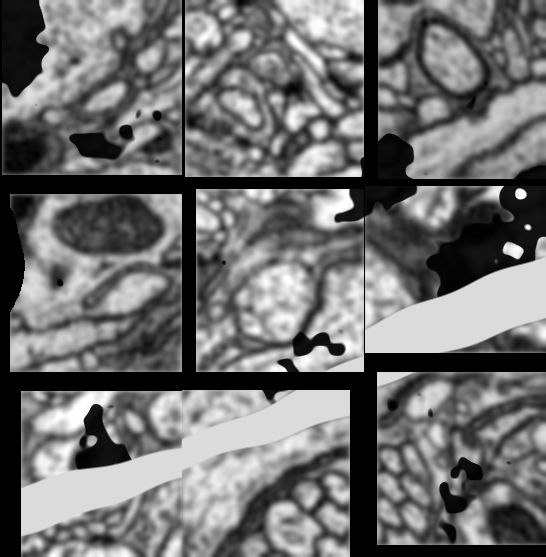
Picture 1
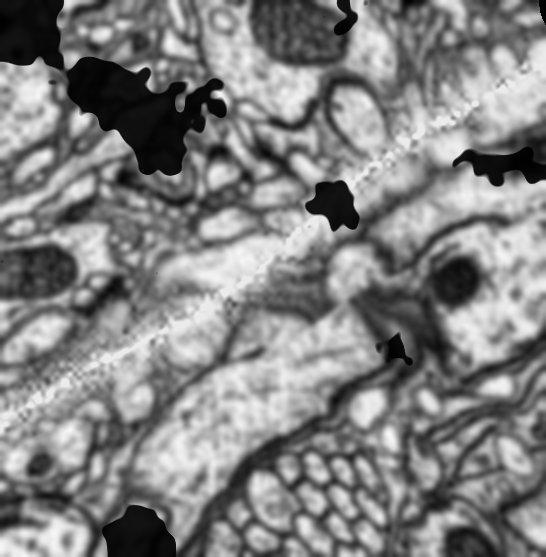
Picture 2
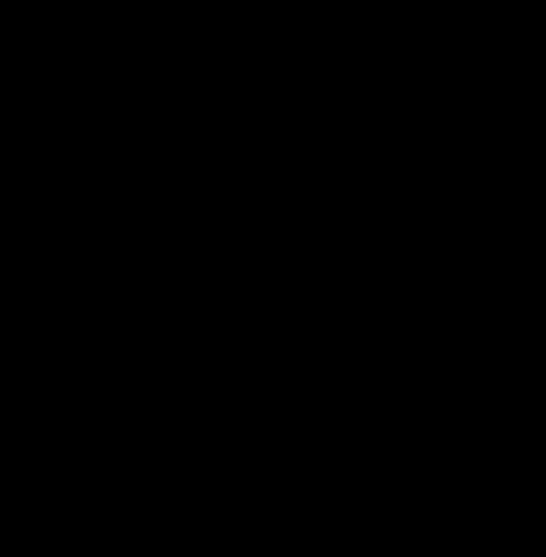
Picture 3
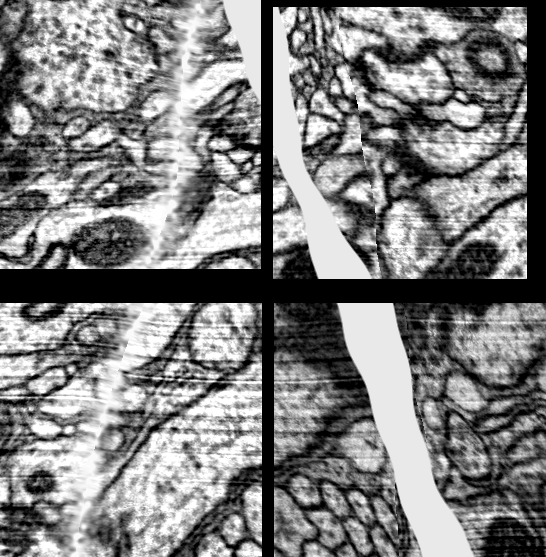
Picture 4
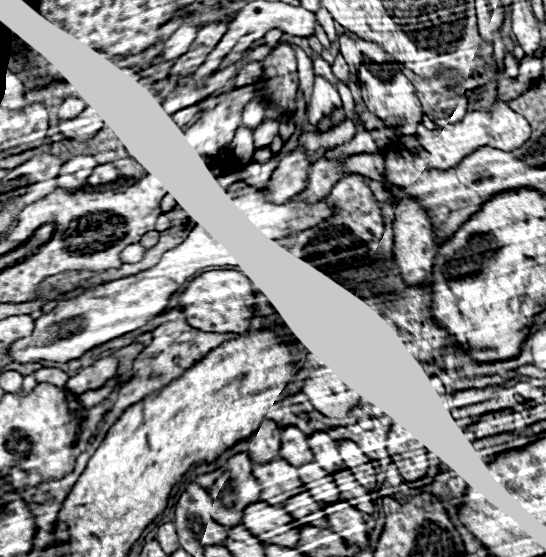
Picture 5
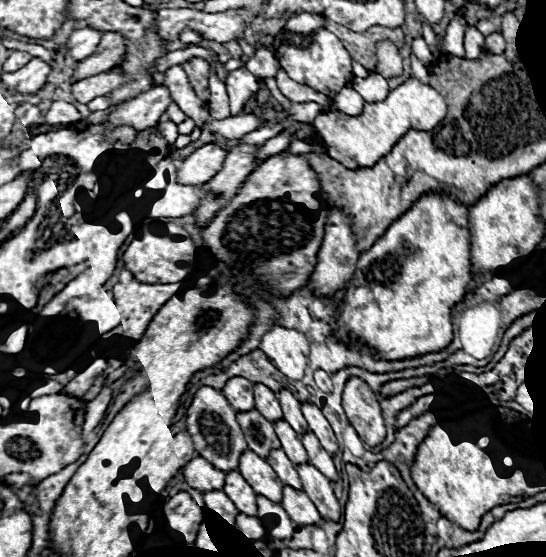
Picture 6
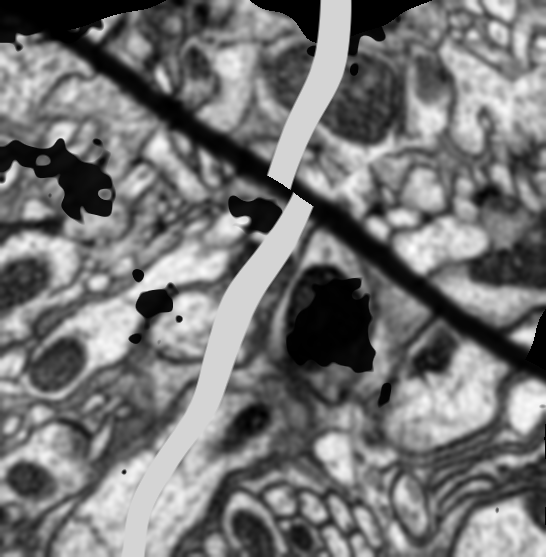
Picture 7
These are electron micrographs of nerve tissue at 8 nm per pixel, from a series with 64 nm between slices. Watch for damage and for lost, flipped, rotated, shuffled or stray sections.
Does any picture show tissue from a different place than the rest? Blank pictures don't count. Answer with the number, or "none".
none

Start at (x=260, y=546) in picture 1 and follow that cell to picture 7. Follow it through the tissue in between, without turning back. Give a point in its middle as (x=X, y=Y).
(x=213, y=545)

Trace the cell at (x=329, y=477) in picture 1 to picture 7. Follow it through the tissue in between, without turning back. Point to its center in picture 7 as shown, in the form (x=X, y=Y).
(x=312, y=507)

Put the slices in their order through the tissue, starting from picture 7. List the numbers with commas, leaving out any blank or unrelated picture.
7, 6, 5, 4, 2, 1

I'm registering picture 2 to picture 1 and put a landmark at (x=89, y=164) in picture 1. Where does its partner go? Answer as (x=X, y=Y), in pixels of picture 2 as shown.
(x=20, y=225)

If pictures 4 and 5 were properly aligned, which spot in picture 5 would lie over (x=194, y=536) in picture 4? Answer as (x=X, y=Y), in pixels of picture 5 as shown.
(x=139, y=541)

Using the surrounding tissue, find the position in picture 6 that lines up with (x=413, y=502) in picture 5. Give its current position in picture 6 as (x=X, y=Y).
(x=374, y=466)

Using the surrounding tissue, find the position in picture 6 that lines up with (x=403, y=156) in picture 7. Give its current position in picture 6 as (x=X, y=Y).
(x=368, y=32)

